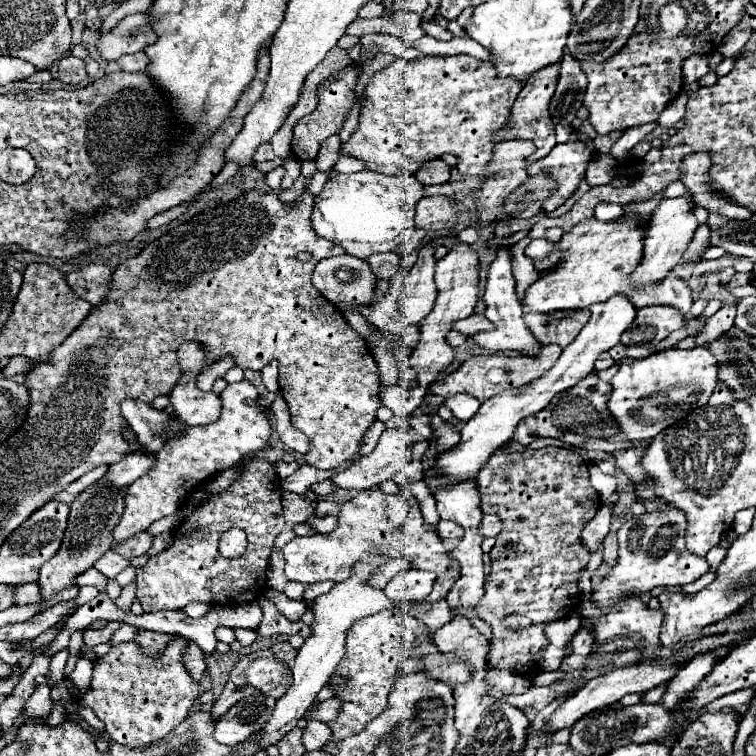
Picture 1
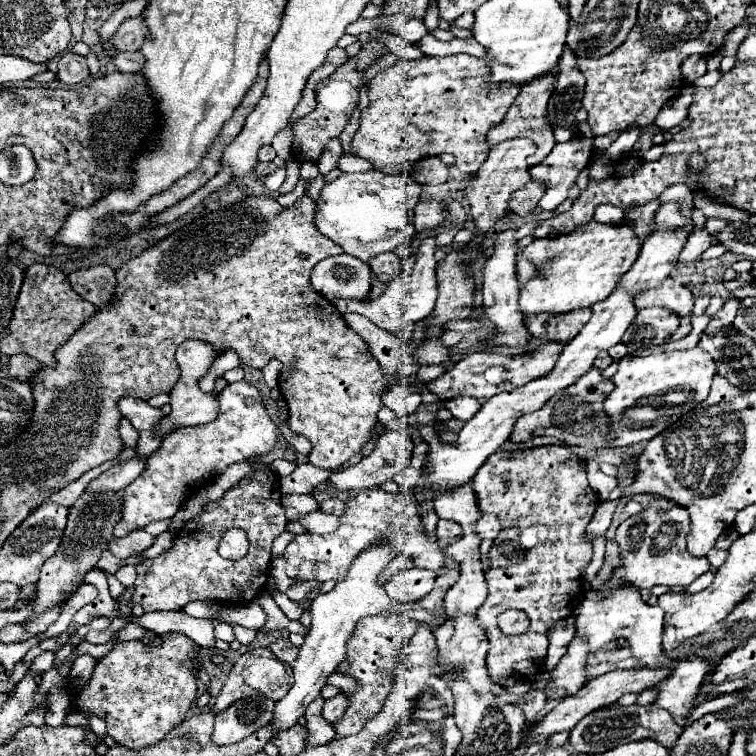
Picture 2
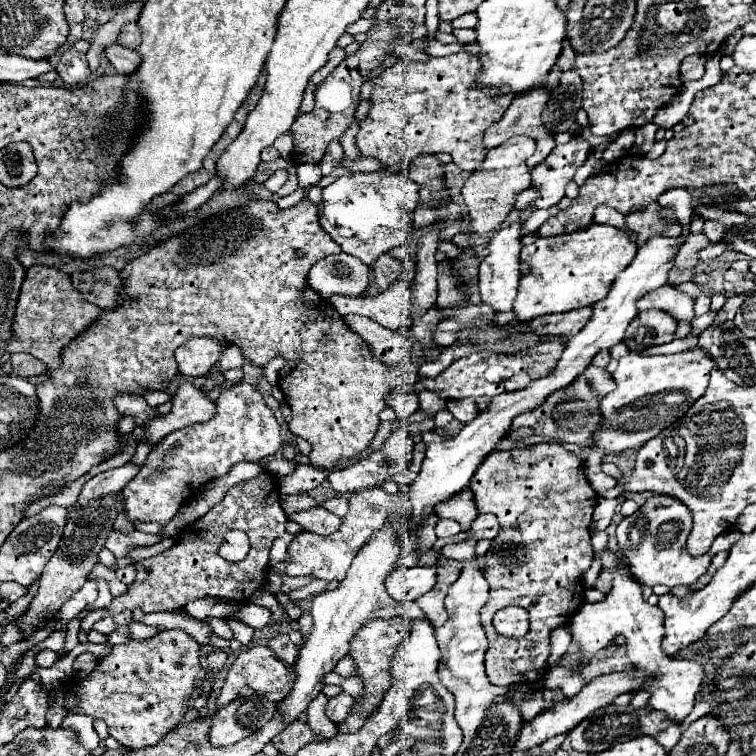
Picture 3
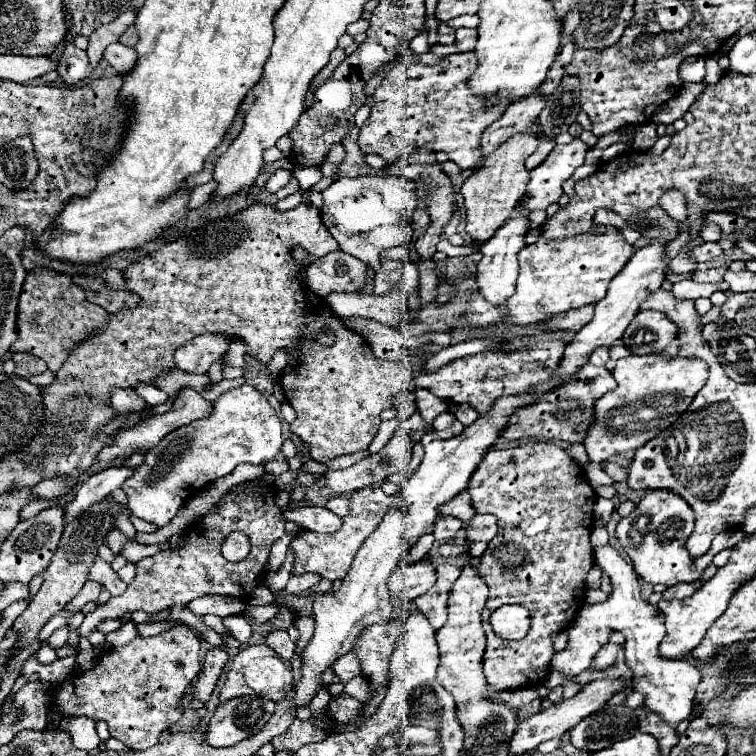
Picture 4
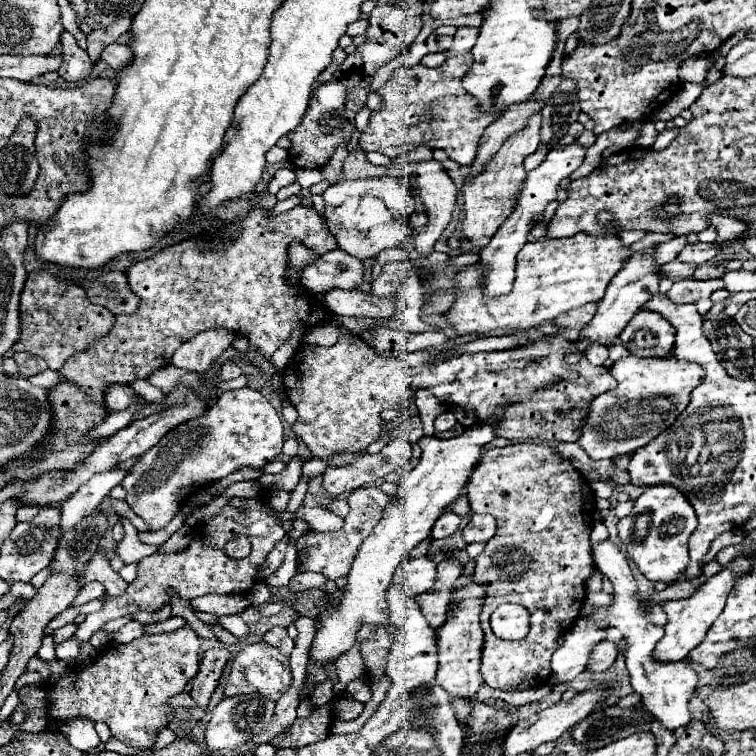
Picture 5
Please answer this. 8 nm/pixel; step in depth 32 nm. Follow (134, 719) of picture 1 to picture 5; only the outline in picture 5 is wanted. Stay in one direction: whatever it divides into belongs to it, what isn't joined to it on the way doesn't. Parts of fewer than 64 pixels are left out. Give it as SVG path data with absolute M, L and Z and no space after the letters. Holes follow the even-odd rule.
M190 626L178 628L174 632L156 634L156 636L140 636L122 646L110 644L102 650L102 656L96 656L92 666L74 668L64 678L60 678L54 686L48 688L48 716L56 720L84 716L94 722L106 722L112 736L122 740L124 744L138 750L152 748L158 732L176 718L176 712L170 708L168 700L184 692L200 668L198 652L200 652L200 640Z

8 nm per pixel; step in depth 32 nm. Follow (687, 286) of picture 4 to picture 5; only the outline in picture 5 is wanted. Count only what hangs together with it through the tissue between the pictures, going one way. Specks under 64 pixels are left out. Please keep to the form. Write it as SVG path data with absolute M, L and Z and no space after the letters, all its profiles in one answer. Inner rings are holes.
M684 278L672 284L672 290L668 292L670 300L678 302L678 304L686 304L686 302L696 302L700 298L710 298L710 294L714 290L725 288L722 280L706 280L706 282L698 282L692 278Z

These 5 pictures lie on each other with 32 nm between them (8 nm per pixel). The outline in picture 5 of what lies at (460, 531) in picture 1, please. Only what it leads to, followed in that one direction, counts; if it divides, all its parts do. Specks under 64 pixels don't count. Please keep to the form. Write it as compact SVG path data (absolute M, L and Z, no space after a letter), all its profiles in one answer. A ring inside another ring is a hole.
M444 512L444 514L436 520L436 524L434 524L434 528L432 528L432 536L434 536L436 540L448 538L448 536L452 536L452 534L460 528L460 524L462 524L462 518L460 518L460 516L456 516L456 514L452 514L452 512Z

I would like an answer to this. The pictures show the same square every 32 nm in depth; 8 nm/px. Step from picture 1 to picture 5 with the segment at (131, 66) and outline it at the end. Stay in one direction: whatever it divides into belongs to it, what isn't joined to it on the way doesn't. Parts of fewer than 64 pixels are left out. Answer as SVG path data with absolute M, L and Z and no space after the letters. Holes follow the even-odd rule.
M112 44L112 46L106 46L104 52L102 52L102 60L112 66L114 70L122 70L126 68L132 60L134 60L134 54L128 46L122 46L122 44Z

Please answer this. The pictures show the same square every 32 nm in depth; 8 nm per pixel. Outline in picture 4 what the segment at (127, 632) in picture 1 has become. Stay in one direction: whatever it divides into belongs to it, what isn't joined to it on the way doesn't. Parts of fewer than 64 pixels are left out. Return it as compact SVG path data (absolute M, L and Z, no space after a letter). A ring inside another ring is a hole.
M136 624L136 632L138 632L138 636L140 638L148 638L148 636L156 636L156 634L160 634L160 632L164 632L164 630L170 630L168 626L164 626L164 624Z

